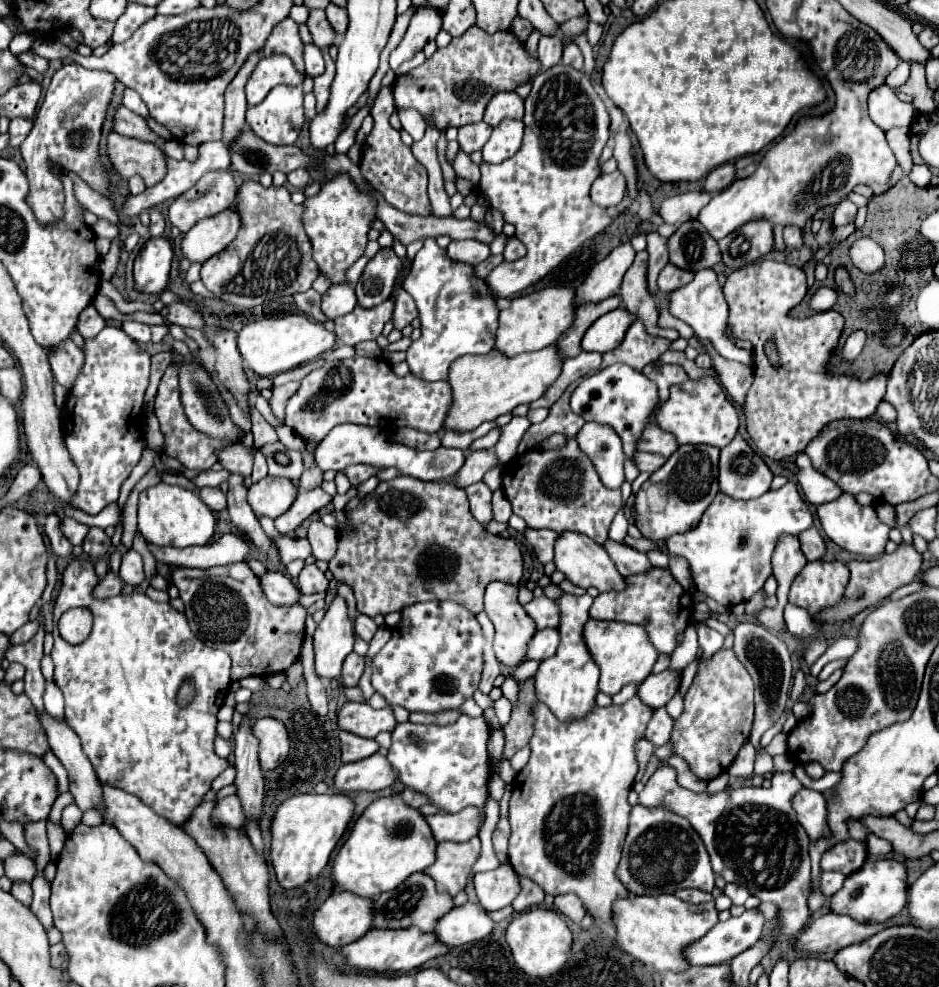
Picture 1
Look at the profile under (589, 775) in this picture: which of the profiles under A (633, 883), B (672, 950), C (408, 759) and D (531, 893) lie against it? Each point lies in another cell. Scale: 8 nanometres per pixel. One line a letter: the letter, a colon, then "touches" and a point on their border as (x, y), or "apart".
A: touches (621, 855)
B: touches (613, 908)
C: apart
D: touches (534, 883)

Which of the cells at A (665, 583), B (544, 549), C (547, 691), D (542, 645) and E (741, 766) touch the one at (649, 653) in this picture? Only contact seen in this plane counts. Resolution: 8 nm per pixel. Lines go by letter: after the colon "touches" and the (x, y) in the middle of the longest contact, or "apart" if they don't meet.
A: touches (631, 623)
B: apart
C: touches (590, 654)
D: apart
E: apart

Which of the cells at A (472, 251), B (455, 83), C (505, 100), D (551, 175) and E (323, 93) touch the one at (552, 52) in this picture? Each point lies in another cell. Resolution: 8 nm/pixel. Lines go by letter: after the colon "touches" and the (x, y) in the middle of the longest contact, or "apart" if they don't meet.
A: apart
B: touches (540, 62)
C: apart
D: touches (552, 66)
E: apart

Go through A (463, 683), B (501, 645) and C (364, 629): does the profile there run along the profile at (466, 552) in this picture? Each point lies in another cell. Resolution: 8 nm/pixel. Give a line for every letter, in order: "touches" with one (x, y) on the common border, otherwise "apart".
A: touches (442, 600)
B: touches (489, 583)
C: touches (365, 615)

